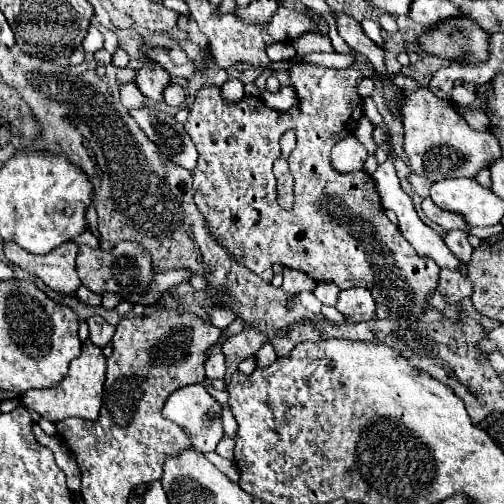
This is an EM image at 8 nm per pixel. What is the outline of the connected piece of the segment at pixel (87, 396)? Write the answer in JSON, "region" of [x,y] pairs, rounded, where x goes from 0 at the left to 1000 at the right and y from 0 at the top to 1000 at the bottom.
{"region":[[[171,681],[163,688],[159,708],[151,708],[139,720],[135,748],[119,768],[107,772],[63,772],[44,784],[44,804],[56,812],[67,812],[79,819],[79,827],[95,835],[123,835],[131,827],[159,827],[175,835],[190,835],[198,808],[202,808],[202,784],[206,784],[206,752],[210,752],[210,708],[202,704],[202,692],[187,681]]]}

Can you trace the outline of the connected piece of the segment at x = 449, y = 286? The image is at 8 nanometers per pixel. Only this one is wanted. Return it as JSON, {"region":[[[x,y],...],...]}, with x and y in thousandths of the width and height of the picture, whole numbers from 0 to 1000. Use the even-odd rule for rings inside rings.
{"region":[[[877,534],[869,554],[869,577],[893,605],[909,605],[917,593],[937,585],[937,565],[929,562],[929,554],[921,554],[917,538]]]}

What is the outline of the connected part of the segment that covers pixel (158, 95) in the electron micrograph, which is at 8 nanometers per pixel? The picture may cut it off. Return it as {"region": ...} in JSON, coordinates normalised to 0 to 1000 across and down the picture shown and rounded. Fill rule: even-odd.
{"region":[[[286,125],[270,149],[270,169],[298,204],[321,204],[321,185],[337,169],[337,149],[306,125]]]}

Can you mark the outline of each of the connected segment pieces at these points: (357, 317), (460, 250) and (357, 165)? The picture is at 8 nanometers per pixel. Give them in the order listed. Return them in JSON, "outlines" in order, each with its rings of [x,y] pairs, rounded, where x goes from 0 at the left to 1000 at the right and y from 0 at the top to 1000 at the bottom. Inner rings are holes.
{"outlines":[[[[687,573],[675,581],[667,613],[698,641],[746,633],[746,597],[726,573]]],[[[901,454],[901,458],[889,458],[881,466],[881,482],[917,514],[917,534],[929,526],[929,514],[933,514],[933,502],[937,502],[937,490],[929,482],[929,462],[925,458],[913,458],[913,454]]],[[[690,268],[663,288],[659,331],[667,331],[667,339],[675,339],[675,343],[694,343],[698,335],[718,335],[726,308],[730,308],[726,292],[702,268]]]]}

